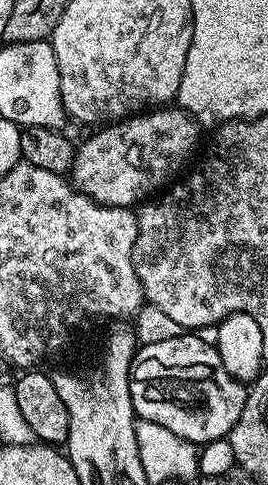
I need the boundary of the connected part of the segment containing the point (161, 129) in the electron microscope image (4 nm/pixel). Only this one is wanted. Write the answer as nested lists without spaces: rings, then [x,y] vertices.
[[[158,106],[124,120],[98,127],[94,136],[86,138],[76,149],[71,169],[71,180],[76,188],[93,200],[107,206],[133,208],[160,193],[170,183],[169,176],[176,177],[181,167],[193,156],[193,147],[202,129],[196,120],[179,106]]]

